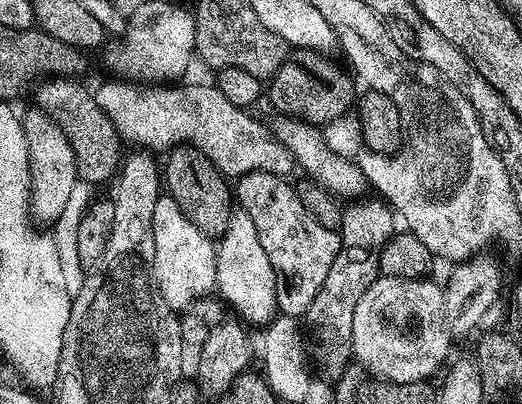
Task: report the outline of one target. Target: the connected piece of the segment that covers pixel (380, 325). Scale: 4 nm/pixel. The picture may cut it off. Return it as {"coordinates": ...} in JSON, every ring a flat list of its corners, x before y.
{"coordinates":[[377,278,370,288,366,288,366,296,358,300,358,308,354,308,352,353,355,361,369,374,386,382,410,384,431,379,431,374,440,365,445,365,444,357,450,345,448,332,444,328,443,301,443,289,439,285,436,287,428,278]]}

